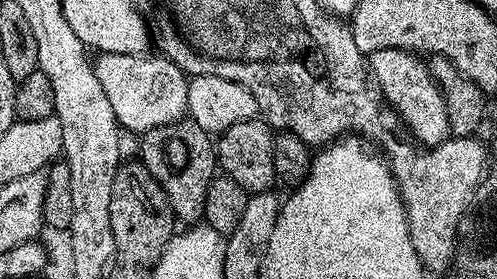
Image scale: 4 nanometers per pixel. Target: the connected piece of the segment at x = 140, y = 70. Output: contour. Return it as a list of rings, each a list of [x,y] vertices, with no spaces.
[[[105,52],[93,60],[95,73],[113,106],[120,129],[131,134],[142,134],[157,126],[175,124],[187,116],[188,75],[162,54],[130,56]]]

